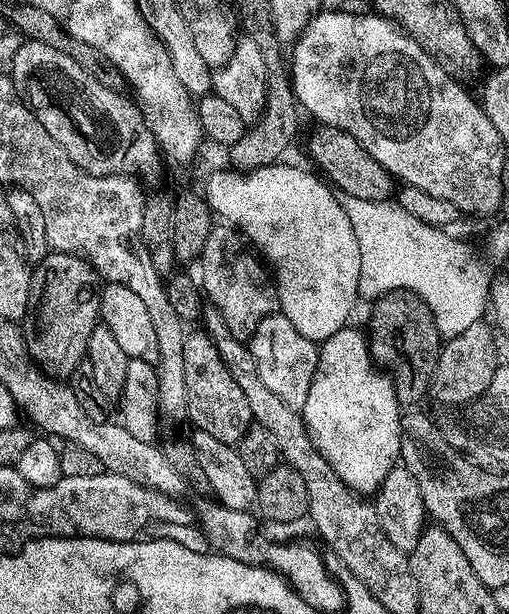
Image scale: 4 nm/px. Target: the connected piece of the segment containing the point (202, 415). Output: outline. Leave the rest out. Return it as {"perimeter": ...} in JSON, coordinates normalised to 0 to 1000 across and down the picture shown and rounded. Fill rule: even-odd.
{"perimeter":[[[403,539],[367,542],[367,550],[360,560],[363,572],[363,637],[367,638],[367,686],[383,699],[403,702],[403,708],[418,708],[418,715],[434,715],[434,721],[468,726],[470,717],[481,708],[485,697],[497,691],[493,664],[489,656],[481,656],[481,642],[473,638],[473,630],[466,630],[466,617],[450,607],[438,586],[434,572],[418,559],[418,552]]]}

